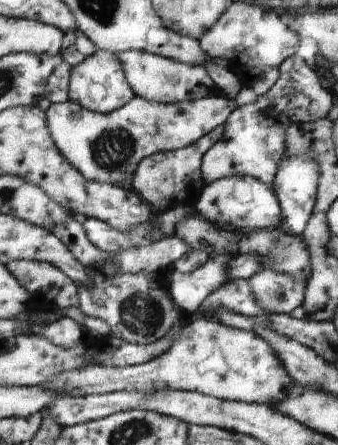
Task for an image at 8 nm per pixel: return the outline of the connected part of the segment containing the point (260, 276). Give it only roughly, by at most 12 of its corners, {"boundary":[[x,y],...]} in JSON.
{"boundary":[[262,268],[247,282],[266,313],[289,314],[307,281]]}

